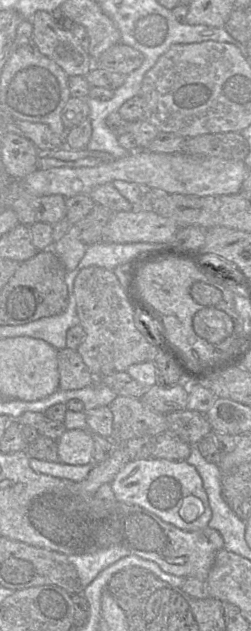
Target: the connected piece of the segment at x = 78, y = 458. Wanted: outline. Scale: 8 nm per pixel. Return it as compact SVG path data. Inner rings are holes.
M66 430L56 442L61 463L86 465L93 462L94 442L89 430Z

